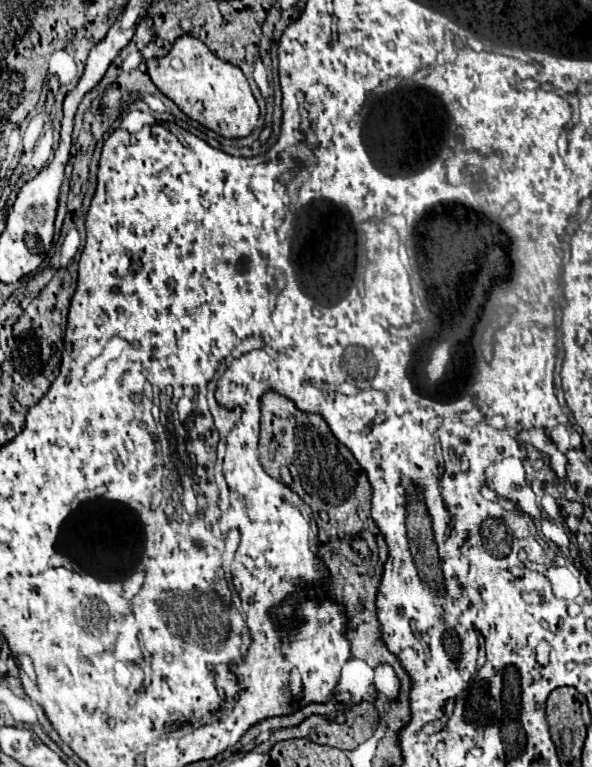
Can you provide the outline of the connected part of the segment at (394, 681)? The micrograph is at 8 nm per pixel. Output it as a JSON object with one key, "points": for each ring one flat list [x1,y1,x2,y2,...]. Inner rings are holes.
{"points":[[380,664,374,670,374,688,380,696,384,696,390,702,398,700,400,694,400,680,390,664]]}

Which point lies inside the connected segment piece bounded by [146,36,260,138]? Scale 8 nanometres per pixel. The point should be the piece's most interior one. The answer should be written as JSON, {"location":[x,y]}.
{"location":[216,94]}

